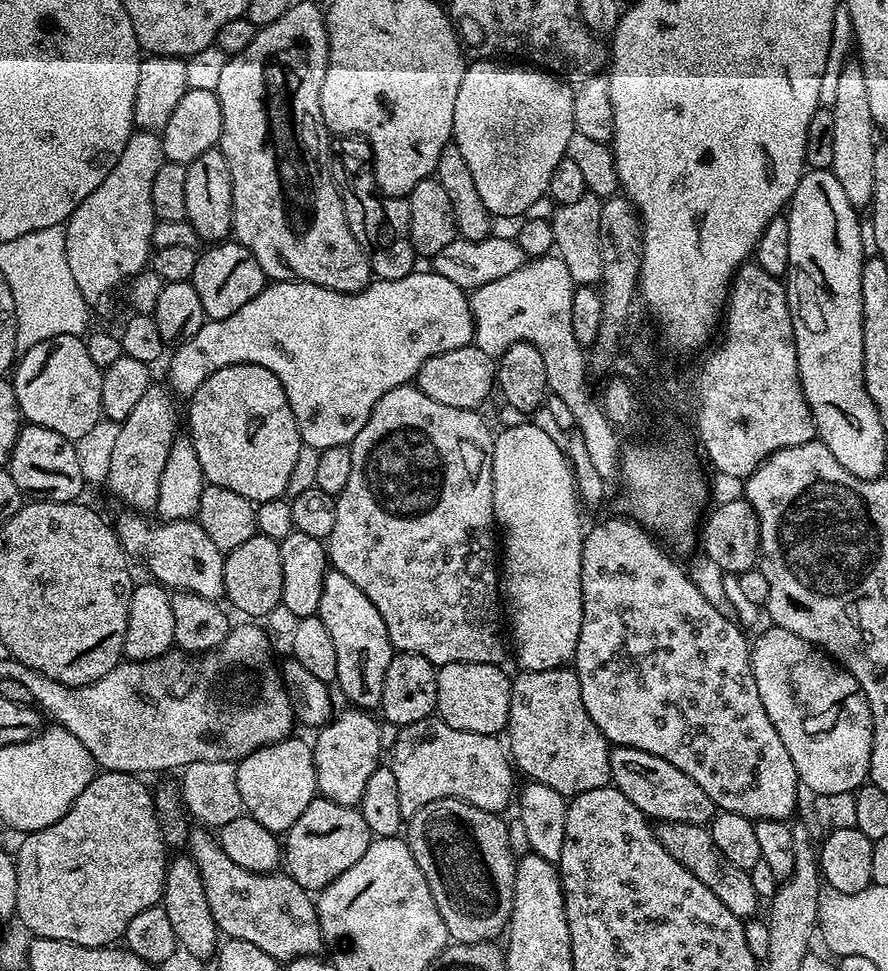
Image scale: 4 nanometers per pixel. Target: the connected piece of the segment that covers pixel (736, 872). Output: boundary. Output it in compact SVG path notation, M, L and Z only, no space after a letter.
M661 820L655 825L654 835L658 842L666 848L666 854L670 854L676 861L682 862L706 890L711 890L718 897L718 902L730 910L730 914L741 918L752 918L756 912L756 907L762 904L759 896L754 890L754 882L750 882L750 871L746 868L734 866L734 862L729 862L726 854L714 846L714 838L711 831L702 824L690 824L688 822L670 822Z

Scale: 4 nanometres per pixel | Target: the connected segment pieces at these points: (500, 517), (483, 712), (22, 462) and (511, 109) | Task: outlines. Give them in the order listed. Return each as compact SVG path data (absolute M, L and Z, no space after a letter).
M534 422L528 424L512 424L504 433L495 437L492 445L492 485L494 486L494 514L498 525L499 535L502 537L502 592L506 597L506 616L512 619L512 636L510 632L510 640L516 643L516 660L521 665L521 669L533 672L534 670L550 670L551 668L565 667L575 657L576 647L578 646L578 634L582 630L582 546L584 545L585 525L580 525L580 508L582 509L581 501L578 499L575 478L572 476L572 467L569 464L569 457L564 449L558 446L558 442L554 442L554 438L550 438L550 434L546 434L546 430L542 430Z
M441 664L436 673L438 682L438 694L436 695L436 712L439 719L446 722L446 726L454 726L454 730L470 730L470 734L486 734L487 736L496 736L503 733L508 726L508 715L510 714L510 694L512 693L512 680L510 676L504 673L503 667L495 664Z
M25 423L14 442L14 450L6 465L21 493L32 498L71 504L84 488L84 468L80 465L81 453L77 452L73 441L46 430L46 426Z
M480 58L475 62L477 64L469 63L465 67L458 99L454 102L452 140L462 158L466 158L466 166L470 166L474 186L478 186L482 202L486 202L486 210L496 218L520 218L535 201L548 196L550 174L554 174L554 166L558 166L567 154L567 143L572 132L576 131L573 89L560 81L563 79L535 66L511 68L508 65L511 63L497 62L492 58Z

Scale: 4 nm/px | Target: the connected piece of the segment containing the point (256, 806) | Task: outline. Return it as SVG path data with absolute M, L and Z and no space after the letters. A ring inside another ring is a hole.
M292 739L265 744L236 764L238 794L242 794L245 813L262 822L266 830L277 834L288 833L290 826L302 818L302 810L318 796L312 745L307 739Z

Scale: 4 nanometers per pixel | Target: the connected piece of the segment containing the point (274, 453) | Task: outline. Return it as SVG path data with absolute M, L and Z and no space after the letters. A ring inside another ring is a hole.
M235 364L220 368L210 374L202 386L198 386L187 404L186 432L192 437L194 450L198 453L198 466L202 466L207 483L226 486L226 490L242 494L242 498L251 500L255 505L267 500L279 500L287 493L290 473L294 471L294 462L298 459L301 446L300 431L294 410L290 410L286 390L282 390L282 382L278 382L273 372L260 364Z

